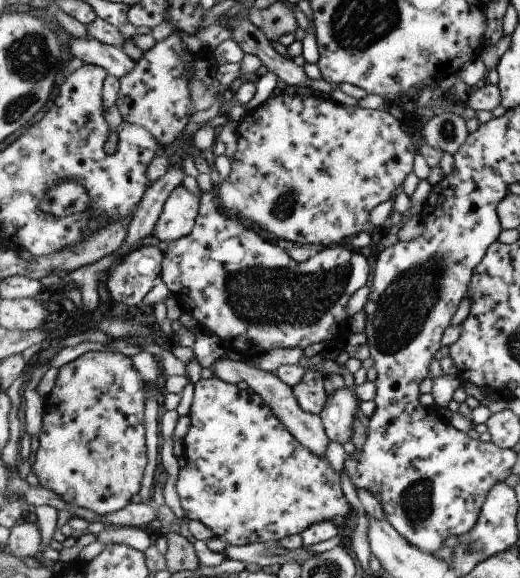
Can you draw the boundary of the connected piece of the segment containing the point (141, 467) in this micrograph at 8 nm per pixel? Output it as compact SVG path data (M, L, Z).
M89 351L79 356L77 360L73 360L69 364L62 366L59 371L59 378L55 388L51 391L45 404L45 416L43 418L43 430L38 434L39 447L35 453L35 466L31 467L32 472L37 476L39 486L45 487L47 490L53 490L58 496L61 496L65 502L77 506L77 508L85 508L91 510L95 514L107 516L123 510L128 507L133 500L133 496L141 490L142 482L147 470L148 454L146 445L146 392L145 380L141 376L141 372L133 366L133 360L130 356L125 356L120 352L114 351Z

